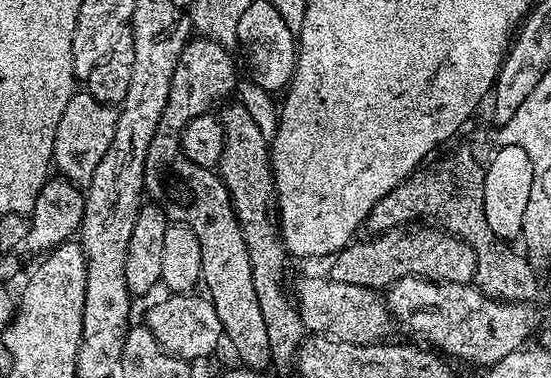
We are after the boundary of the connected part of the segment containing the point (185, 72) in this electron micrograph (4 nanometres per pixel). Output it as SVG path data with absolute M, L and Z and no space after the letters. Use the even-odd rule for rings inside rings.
M195 36L188 41L181 56L177 60L177 68L173 68L173 80L169 88L169 98L163 109L162 129L182 131L194 118L208 113L212 109L214 102L219 102L222 98L227 98L235 90L235 62L231 59L232 51L226 46L216 42L214 38L206 36Z

